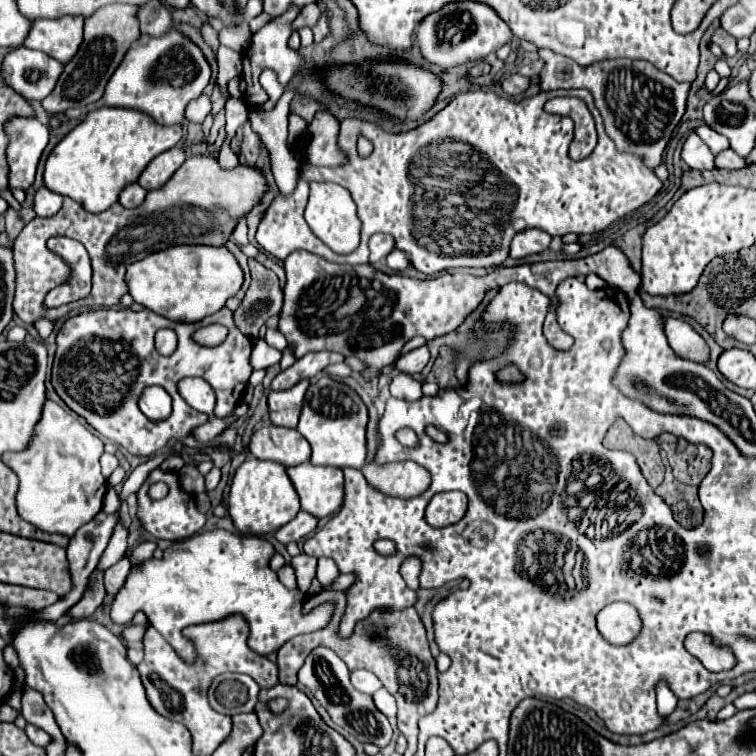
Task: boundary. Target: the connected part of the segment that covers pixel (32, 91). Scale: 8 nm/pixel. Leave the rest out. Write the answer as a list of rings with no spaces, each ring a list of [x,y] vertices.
[[[11,49],[3,61],[3,79],[25,99],[41,101],[45,99],[59,75],[63,73],[63,65],[41,51]]]

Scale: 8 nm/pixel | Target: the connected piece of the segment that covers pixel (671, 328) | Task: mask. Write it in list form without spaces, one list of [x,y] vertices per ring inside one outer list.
[[[665,317],[665,335],[669,339],[671,349],[685,359],[693,359],[699,363],[709,361],[709,347],[703,337],[693,331],[693,327],[681,319]]]

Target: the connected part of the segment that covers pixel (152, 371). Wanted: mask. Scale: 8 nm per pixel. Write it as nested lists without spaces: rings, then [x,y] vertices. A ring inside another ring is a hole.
[[[227,307],[197,323],[169,321],[167,317],[161,317],[147,309],[85,311],[75,317],[69,317],[63,323],[61,331],[57,333],[57,353],[53,361],[51,383],[57,395],[65,401],[65,405],[73,409],[77,415],[81,415],[95,431],[99,431],[113,443],[119,443],[133,455],[149,457],[155,451],[163,449],[171,439],[181,441],[189,437],[193,427],[203,425],[207,421],[205,413],[189,407],[185,399],[179,395],[177,383],[183,377],[201,377],[213,387],[217,395],[215,417],[227,417],[235,409],[235,405],[241,401],[241,395],[253,371],[249,365],[251,345],[253,343],[247,341],[247,337],[243,337],[239,329],[235,329],[233,313]],[[211,323],[219,323],[229,329],[225,341],[215,347],[203,347],[195,343],[191,333]],[[163,327],[175,329],[179,339],[175,353],[169,357],[157,353],[153,345],[155,333]],[[151,385],[163,387],[173,399],[173,411],[167,419],[161,419],[161,423],[147,419],[137,405],[137,397],[143,393],[145,387]]]

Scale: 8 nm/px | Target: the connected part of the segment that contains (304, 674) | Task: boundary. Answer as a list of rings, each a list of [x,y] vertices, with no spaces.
[[[317,647],[309,653],[309,657],[305,659],[305,665],[299,669],[299,683],[311,689],[311,693],[327,709],[331,719],[337,725],[341,725],[347,733],[357,737],[361,743],[375,743],[383,749],[391,741],[393,729],[389,725],[389,719],[375,707],[369,695],[363,695],[351,685],[347,665],[331,649]]]

